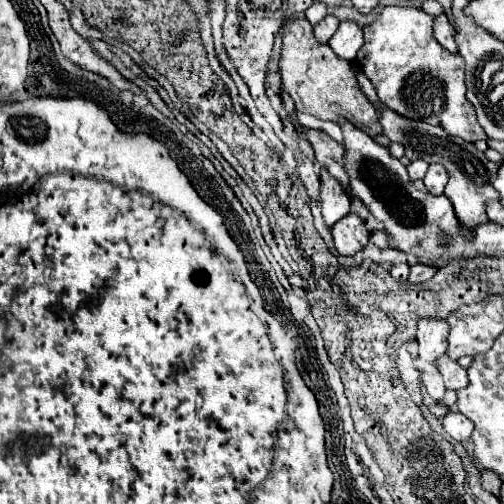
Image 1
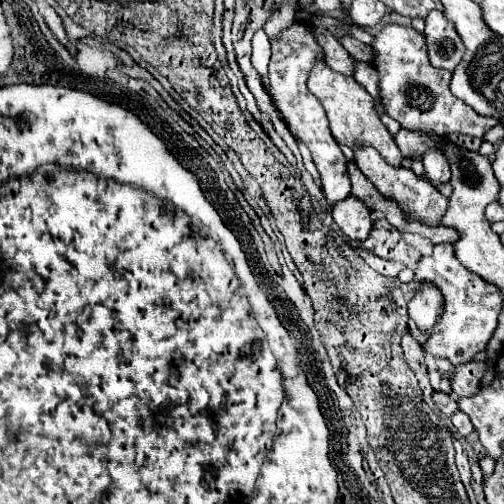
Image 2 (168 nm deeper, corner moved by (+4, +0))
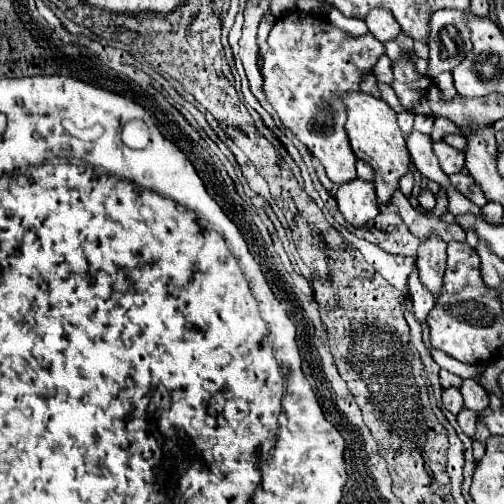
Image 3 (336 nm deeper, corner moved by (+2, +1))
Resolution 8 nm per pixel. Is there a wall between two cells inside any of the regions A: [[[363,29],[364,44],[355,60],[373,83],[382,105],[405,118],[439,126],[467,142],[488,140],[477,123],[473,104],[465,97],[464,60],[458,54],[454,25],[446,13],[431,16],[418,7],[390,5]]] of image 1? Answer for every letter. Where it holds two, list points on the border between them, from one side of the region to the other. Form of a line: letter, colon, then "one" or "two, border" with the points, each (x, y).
A: two, border (434, 16), (432, 23), (434, 37), (443, 47), (457, 54)

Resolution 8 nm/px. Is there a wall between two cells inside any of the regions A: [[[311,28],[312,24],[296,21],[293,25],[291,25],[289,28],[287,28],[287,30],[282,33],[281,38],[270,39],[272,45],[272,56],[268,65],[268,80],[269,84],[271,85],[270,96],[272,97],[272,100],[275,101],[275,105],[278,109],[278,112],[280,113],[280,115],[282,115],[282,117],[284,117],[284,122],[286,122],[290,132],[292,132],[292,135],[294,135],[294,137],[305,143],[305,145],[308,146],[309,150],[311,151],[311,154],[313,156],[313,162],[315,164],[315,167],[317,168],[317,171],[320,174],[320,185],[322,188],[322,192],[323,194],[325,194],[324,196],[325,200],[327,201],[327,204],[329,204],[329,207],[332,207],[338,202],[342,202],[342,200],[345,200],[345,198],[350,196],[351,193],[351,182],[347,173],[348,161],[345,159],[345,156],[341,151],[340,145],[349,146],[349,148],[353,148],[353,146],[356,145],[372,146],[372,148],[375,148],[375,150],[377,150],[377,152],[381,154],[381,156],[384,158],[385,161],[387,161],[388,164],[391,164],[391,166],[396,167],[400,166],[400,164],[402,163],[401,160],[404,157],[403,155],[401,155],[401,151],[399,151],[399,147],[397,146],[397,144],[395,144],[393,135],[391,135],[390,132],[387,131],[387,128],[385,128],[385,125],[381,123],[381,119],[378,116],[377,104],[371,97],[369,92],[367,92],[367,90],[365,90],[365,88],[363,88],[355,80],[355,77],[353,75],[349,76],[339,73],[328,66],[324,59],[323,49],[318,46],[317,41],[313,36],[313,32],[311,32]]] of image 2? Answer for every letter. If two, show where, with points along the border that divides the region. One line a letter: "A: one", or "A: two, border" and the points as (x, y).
A: two, border (323, 59), (319, 58), (311, 67), (306, 87), (322, 106), (330, 134), (340, 144)

